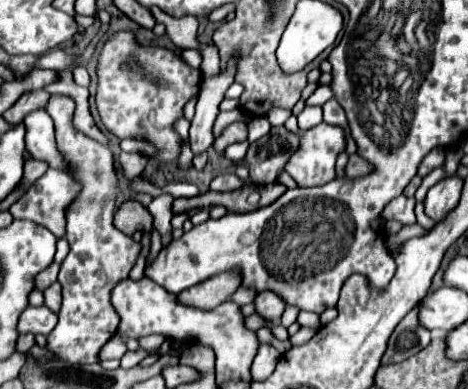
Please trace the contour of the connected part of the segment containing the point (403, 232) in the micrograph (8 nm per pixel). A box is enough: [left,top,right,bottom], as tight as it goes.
[386,223,428,249]

